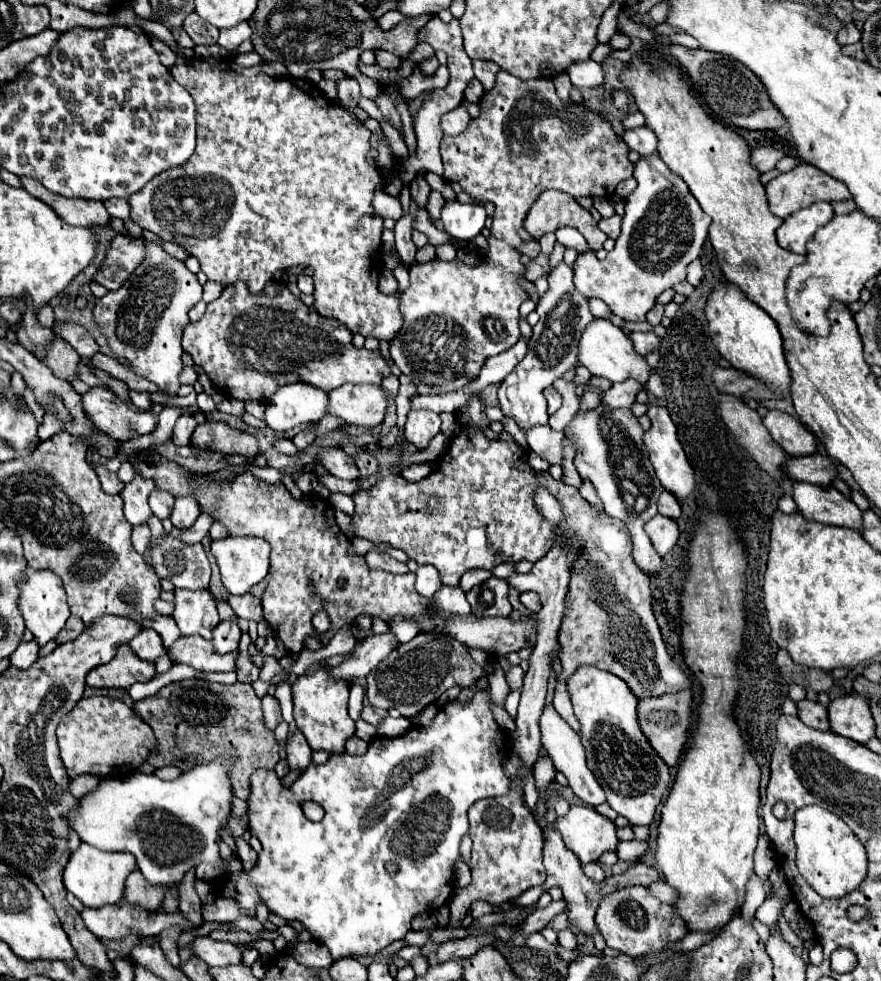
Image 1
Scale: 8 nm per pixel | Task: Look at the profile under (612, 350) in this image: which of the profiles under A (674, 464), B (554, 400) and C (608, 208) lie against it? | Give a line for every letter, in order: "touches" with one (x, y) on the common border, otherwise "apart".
A: apart
B: apart
C: apart

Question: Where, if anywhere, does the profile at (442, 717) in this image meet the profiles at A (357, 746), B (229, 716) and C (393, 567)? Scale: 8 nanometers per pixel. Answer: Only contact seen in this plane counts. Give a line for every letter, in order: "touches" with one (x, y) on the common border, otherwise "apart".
A: touches (357, 755)
B: touches (250, 779)
C: apart

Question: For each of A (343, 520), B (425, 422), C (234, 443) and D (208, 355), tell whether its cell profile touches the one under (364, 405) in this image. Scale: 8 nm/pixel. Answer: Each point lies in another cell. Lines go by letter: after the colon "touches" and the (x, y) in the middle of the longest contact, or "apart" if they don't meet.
A: apart
B: apart
C: apart
D: touches (354, 383)

